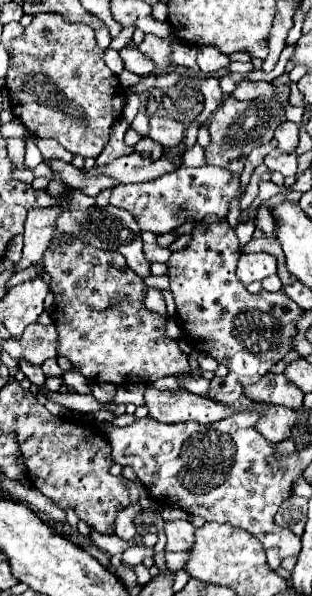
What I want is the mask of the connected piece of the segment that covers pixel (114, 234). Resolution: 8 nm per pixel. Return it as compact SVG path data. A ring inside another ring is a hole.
M90 207L90 209L68 209L64 213L58 215L56 219L56 231L50 239L50 245L60 245L64 241L64 237L74 237L74 239L82 239L82 243L88 243L96 249L108 249L108 251L118 251L124 255L128 267L132 271L136 271L140 277L148 277L150 275L150 263L146 263L144 253L142 253L142 239L140 239L140 229L136 219L118 207Z

